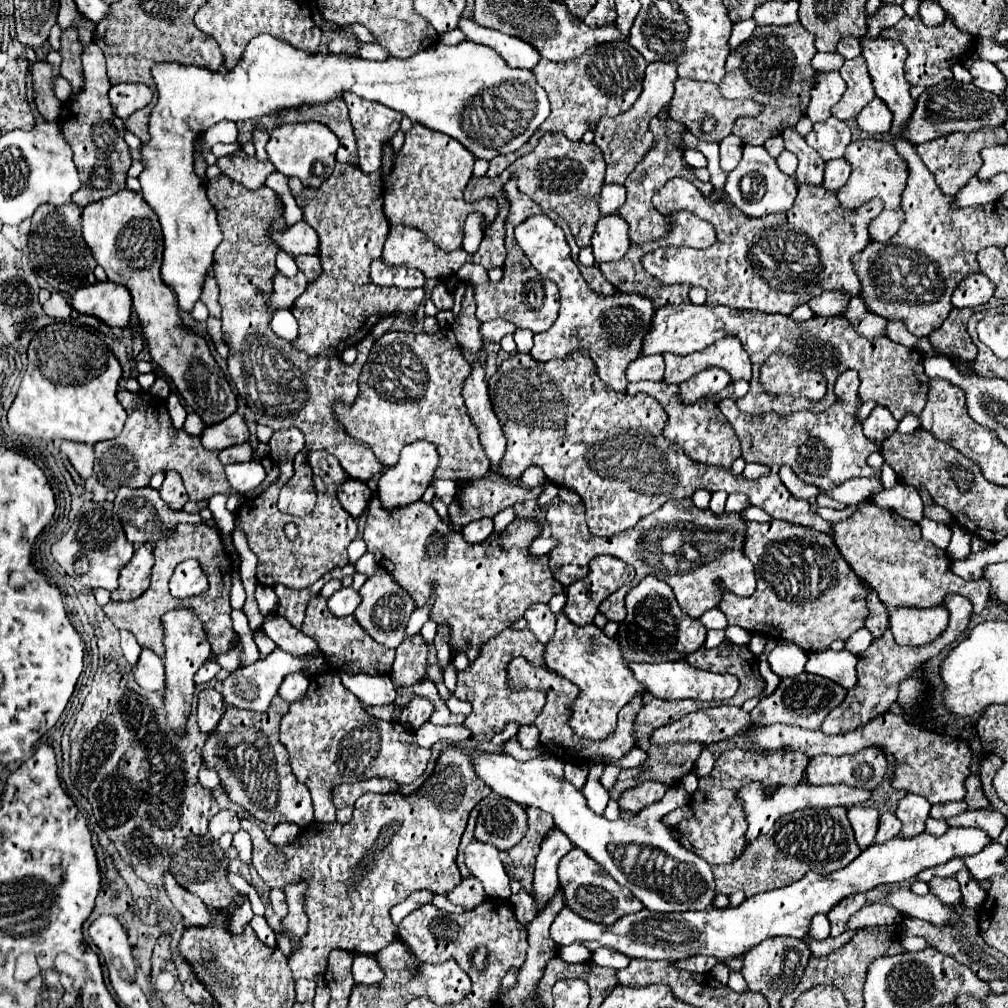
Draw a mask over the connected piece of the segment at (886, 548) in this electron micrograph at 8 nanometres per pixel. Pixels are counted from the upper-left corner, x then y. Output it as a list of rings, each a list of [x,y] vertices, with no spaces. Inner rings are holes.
[[[871,498],[859,502],[857,510],[847,520],[833,522],[831,534],[851,568],[861,576],[861,580],[877,590],[879,600],[887,604],[887,608],[939,606],[943,604],[943,596],[949,592],[967,596],[973,602],[975,614],[979,614],[987,604],[987,580],[965,580],[953,574],[949,556],[921,538],[921,528],[917,522],[901,518],[891,508],[879,508]]]

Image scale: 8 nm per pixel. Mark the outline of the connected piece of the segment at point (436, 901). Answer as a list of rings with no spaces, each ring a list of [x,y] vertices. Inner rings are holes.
[[[435,894],[433,900],[431,900],[431,904],[437,906],[439,910],[445,910],[445,912],[465,912],[463,908],[457,908],[455,904],[449,904],[449,900],[445,896],[441,896],[441,894]]]

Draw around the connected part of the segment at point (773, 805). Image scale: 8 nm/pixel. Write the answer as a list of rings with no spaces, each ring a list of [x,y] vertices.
[[[805,780],[799,782],[797,786],[775,786],[771,792],[767,792],[767,788],[761,782],[751,782],[749,786],[743,786],[737,792],[737,800],[743,806],[745,820],[747,820],[747,826],[749,826],[747,834],[745,834],[747,842],[753,842],[761,834],[767,834],[777,818],[781,818],[785,814],[791,814],[795,810],[803,810],[803,808],[827,808],[827,806],[853,806],[853,804],[865,802],[867,798],[871,798],[869,790],[849,788],[847,784],[839,784],[839,786],[813,786],[813,784],[805,782]]]

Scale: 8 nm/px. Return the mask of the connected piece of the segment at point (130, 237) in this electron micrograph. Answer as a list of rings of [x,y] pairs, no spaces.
[[[121,190],[109,198],[91,202],[83,208],[83,238],[99,266],[105,268],[111,282],[123,284],[133,296],[133,310],[143,328],[143,340],[153,362],[173,380],[179,396],[191,406],[203,422],[217,424],[237,410],[237,396],[225,380],[219,364],[211,356],[207,340],[195,334],[179,318],[175,292],[161,280],[163,232],[157,214],[133,190]]]

